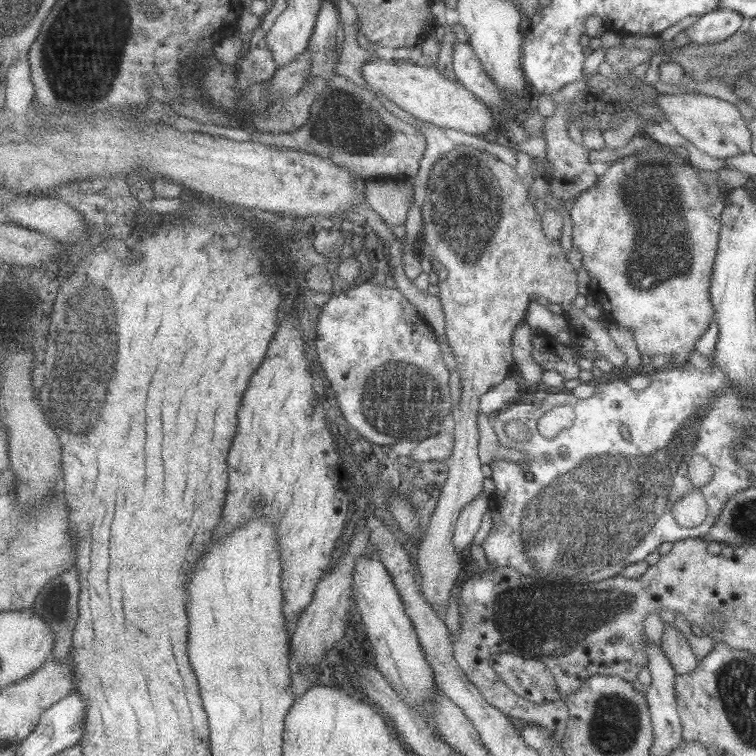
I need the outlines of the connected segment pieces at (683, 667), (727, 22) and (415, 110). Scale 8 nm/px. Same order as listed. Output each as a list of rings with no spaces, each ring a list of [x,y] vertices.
[[[663,622],[661,643],[666,660],[671,663],[674,673],[678,675],[691,674],[697,666],[695,655],[691,652],[685,637],[672,625]]]
[[[715,9],[698,16],[697,21],[682,31],[690,45],[715,45],[737,32],[742,19],[741,14],[733,10]]]
[[[371,57],[363,68],[363,77],[373,92],[378,92],[422,122],[474,135],[483,134],[493,126],[491,117],[496,111],[475,99],[459,82],[453,83],[441,77],[433,67],[413,65],[404,60],[386,61],[381,57]]]

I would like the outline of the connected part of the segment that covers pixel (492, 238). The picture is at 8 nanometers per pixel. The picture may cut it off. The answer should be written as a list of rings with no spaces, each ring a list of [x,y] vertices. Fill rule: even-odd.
[[[458,145],[453,148],[450,152],[439,157],[439,160],[435,161],[433,164],[431,172],[429,173],[426,190],[425,199],[420,202],[420,211],[422,216],[422,230],[424,242],[427,246],[431,248],[431,255],[437,262],[440,262],[447,272],[446,277],[438,282],[437,287],[439,287],[439,293],[437,298],[441,304],[441,310],[443,310],[444,318],[444,336],[446,336],[446,342],[450,348],[450,352],[453,355],[455,361],[455,371],[458,374],[459,384],[461,385],[461,393],[459,396],[459,404],[453,405],[450,408],[451,418],[453,418],[453,436],[454,436],[454,447],[452,453],[448,459],[448,473],[445,484],[442,487],[439,499],[437,499],[437,505],[435,506],[434,512],[431,514],[431,519],[429,520],[429,525],[427,529],[422,533],[420,543],[418,545],[418,552],[416,554],[417,560],[417,572],[419,572],[419,585],[418,591],[423,594],[423,598],[428,602],[430,607],[439,614],[439,617],[443,617],[447,606],[449,606],[449,592],[455,587],[455,578],[459,574],[459,563],[461,562],[460,556],[455,552],[452,544],[453,530],[455,529],[455,524],[457,518],[459,518],[459,512],[461,508],[468,504],[477,496],[481,494],[482,482],[483,482],[483,472],[481,472],[481,464],[478,459],[478,428],[476,425],[476,418],[479,410],[479,397],[485,394],[490,388],[493,388],[496,384],[499,384],[514,368],[514,360],[512,359],[511,352],[511,333],[515,328],[515,325],[519,321],[523,321],[526,315],[527,305],[531,302],[531,296],[543,296],[551,304],[558,304],[563,307],[568,307],[571,305],[571,300],[577,296],[577,284],[576,284],[576,271],[571,267],[565,253],[561,251],[559,247],[558,240],[549,240],[542,231],[541,219],[537,213],[535,213],[535,208],[533,203],[526,194],[526,188],[520,181],[516,170],[511,166],[505,164],[501,160],[497,159],[495,156],[491,156],[483,150],[475,150],[466,145]]]

